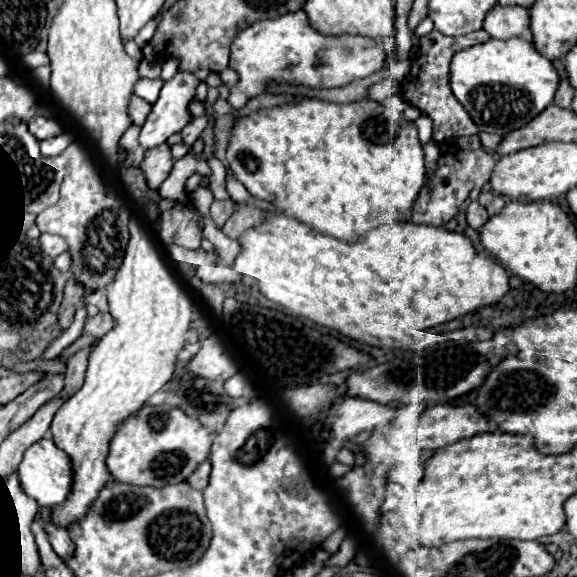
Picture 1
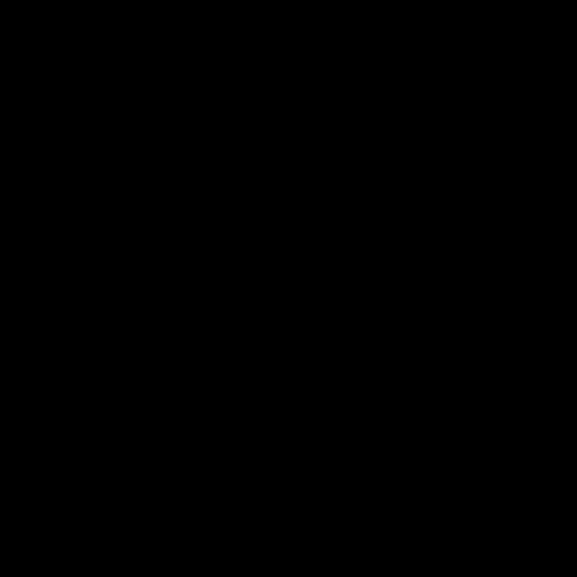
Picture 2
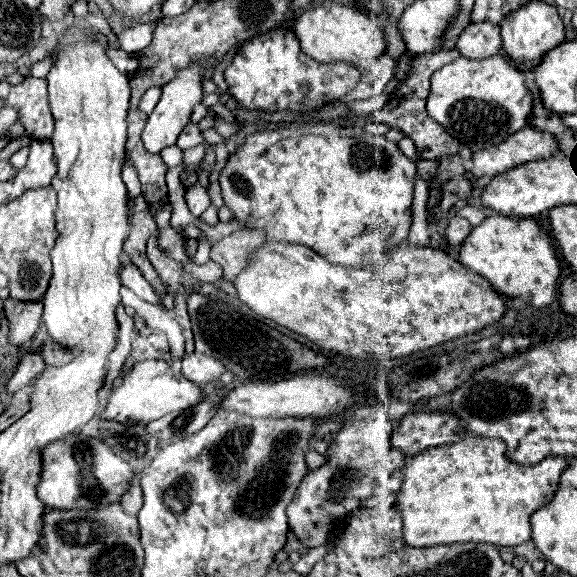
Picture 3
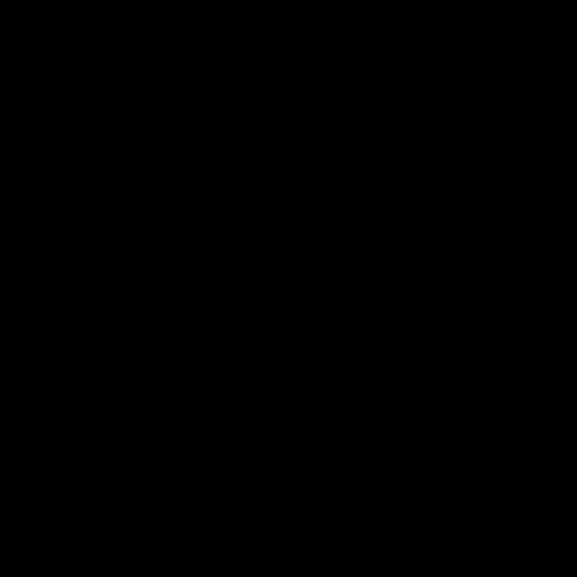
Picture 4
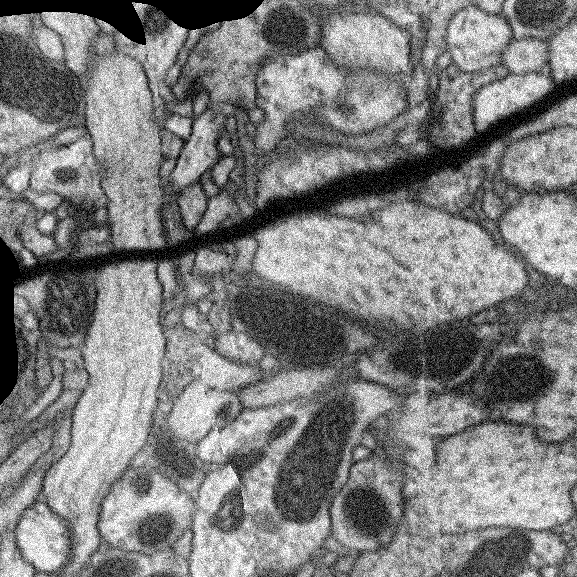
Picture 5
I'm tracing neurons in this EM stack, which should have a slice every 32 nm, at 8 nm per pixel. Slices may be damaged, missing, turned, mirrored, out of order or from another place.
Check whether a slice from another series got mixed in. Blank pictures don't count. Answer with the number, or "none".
none

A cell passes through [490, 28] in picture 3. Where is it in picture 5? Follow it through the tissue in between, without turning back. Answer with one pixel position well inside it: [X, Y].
[523, 56]

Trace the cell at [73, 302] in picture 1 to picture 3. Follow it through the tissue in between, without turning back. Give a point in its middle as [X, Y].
[24, 317]

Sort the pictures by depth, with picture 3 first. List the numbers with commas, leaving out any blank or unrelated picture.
3, 1, 5

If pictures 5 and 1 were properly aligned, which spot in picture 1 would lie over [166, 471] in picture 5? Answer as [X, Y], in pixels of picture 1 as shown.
[189, 406]

